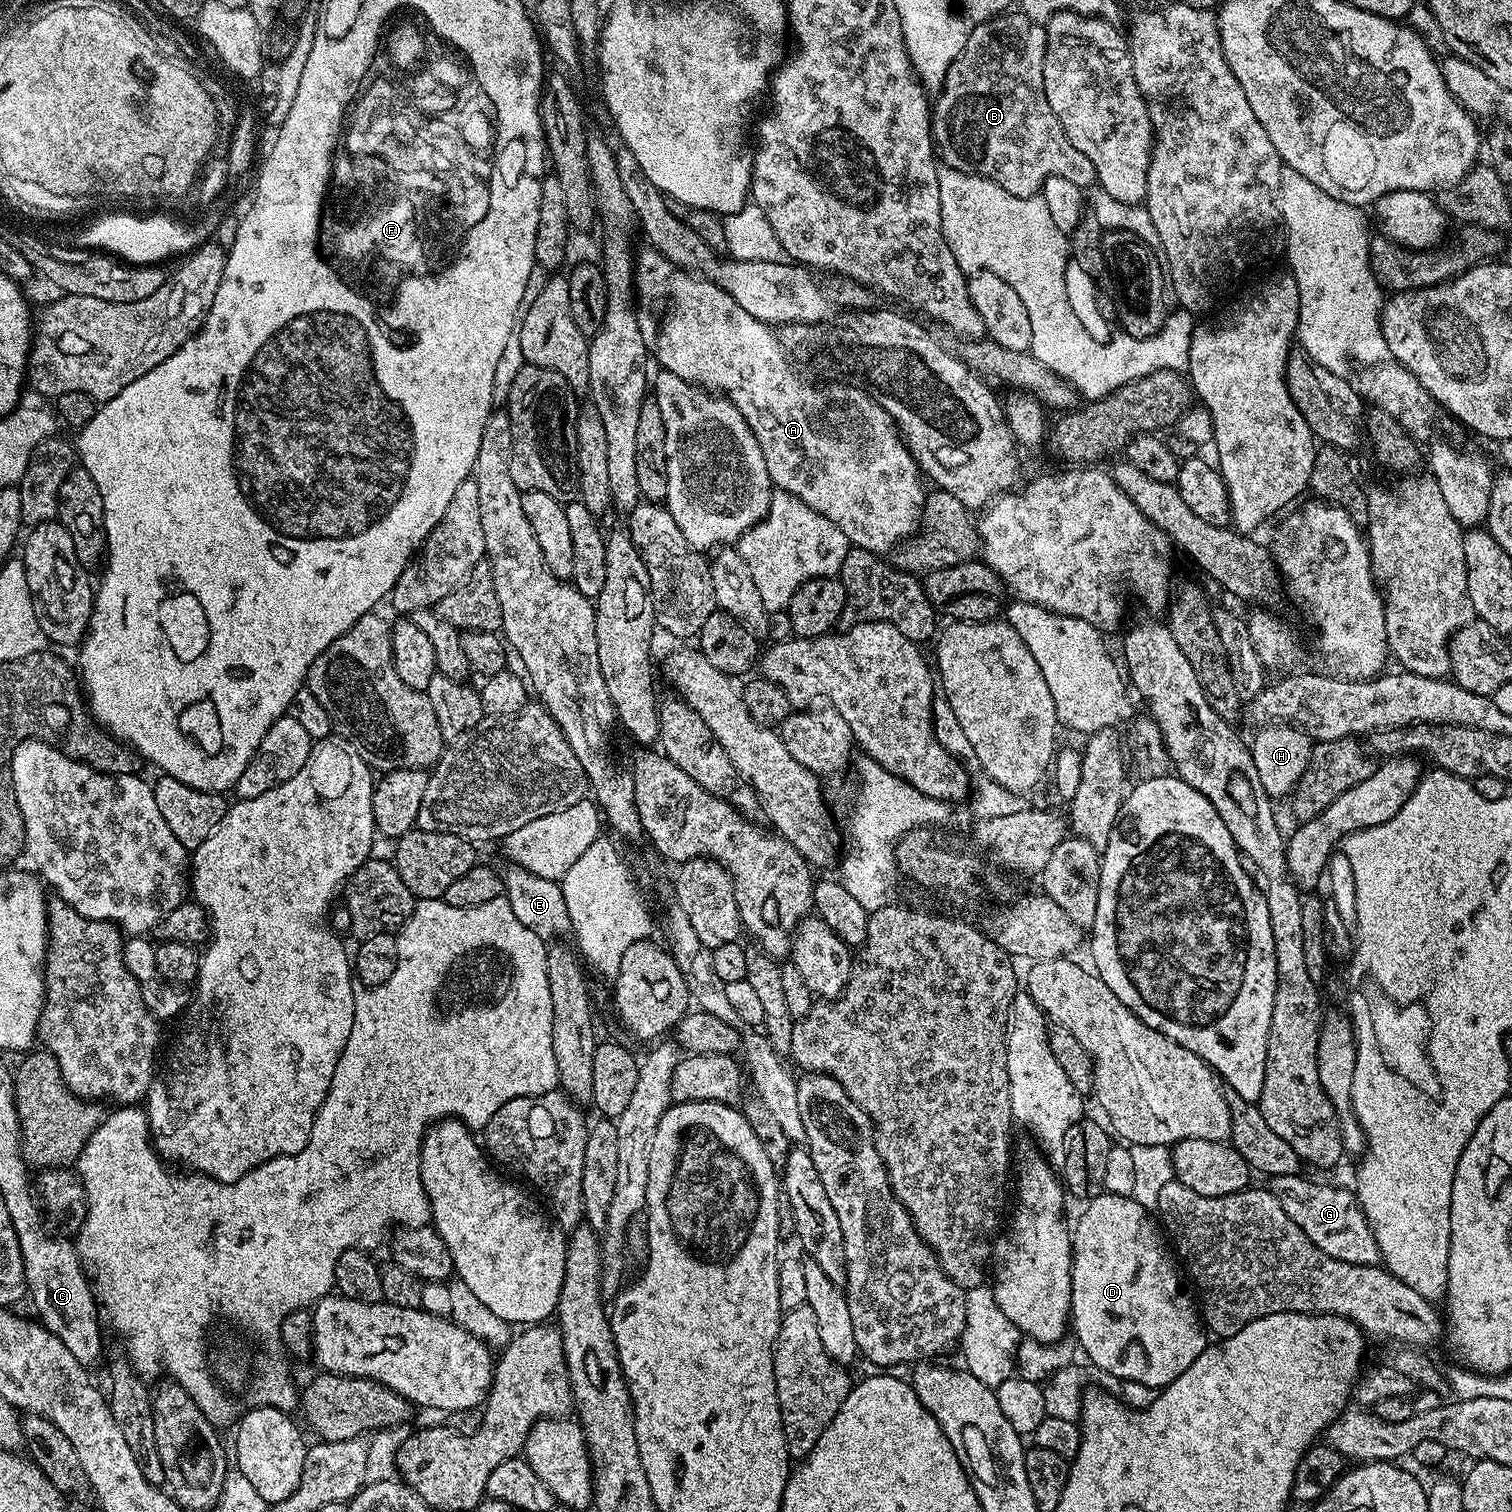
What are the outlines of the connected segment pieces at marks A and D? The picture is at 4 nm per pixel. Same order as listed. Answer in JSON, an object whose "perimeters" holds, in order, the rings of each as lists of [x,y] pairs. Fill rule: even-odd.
{"perimeters":[[[[644,246],[641,252],[639,249],[634,263],[636,266],[634,288],[638,293],[638,299],[635,301],[636,317],[638,318],[638,326],[642,330],[642,342],[646,342],[648,347],[649,357],[655,363],[657,360],[663,371],[678,374],[678,378],[682,378],[686,382],[699,384],[702,388],[728,397],[728,401],[739,410],[742,418],[746,418],[758,446],[762,446],[762,458],[766,458],[766,470],[770,474],[773,485],[779,491],[794,494],[799,500],[806,502],[806,506],[810,506],[810,510],[830,518],[830,522],[834,522],[834,526],[838,526],[838,530],[842,530],[842,534],[846,534],[849,545],[865,548],[867,552],[891,553],[897,544],[903,544],[905,540],[915,536],[920,531],[924,519],[925,481],[922,479],[920,467],[916,465],[916,459],[910,454],[908,445],[904,443],[904,437],[900,435],[900,429],[897,428],[895,420],[882,408],[876,397],[871,396],[869,392],[854,387],[852,384],[833,383],[831,387],[828,387],[832,388],[832,392],[828,388],[815,388],[814,385],[807,384],[799,376],[801,373],[789,360],[787,352],[780,344],[779,335],[769,325],[762,323],[758,318],[754,318],[754,314],[746,314],[743,304],[740,304],[734,298],[730,298],[730,294],[726,294],[726,290],[722,290],[714,282],[704,279],[703,276],[679,268],[674,262],[670,262],[664,257],[657,248]]],[[[1109,1194],[1087,1201],[1085,1208],[1088,1209],[1071,1229],[1070,1328],[1073,1333],[1076,1331],[1075,1343],[1081,1353],[1084,1351],[1092,1359],[1093,1369],[1096,1367],[1100,1372],[1108,1372],[1121,1382],[1142,1382],[1145,1386],[1163,1390],[1170,1382],[1174,1382],[1174,1378],[1182,1375],[1190,1362],[1194,1362],[1194,1358],[1198,1358],[1198,1354],[1202,1354],[1210,1343],[1201,1313],[1193,1297],[1191,1300],[1184,1293],[1184,1288],[1180,1285],[1181,1269],[1149,1209],[1141,1206],[1131,1196]]]]}

